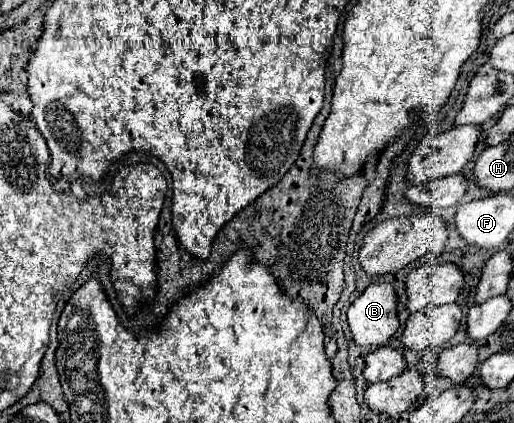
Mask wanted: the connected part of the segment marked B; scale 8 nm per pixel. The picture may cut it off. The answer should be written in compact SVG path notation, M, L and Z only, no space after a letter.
M388 282L370 284L348 308L348 326L356 346L380 348L398 330L396 294Z

